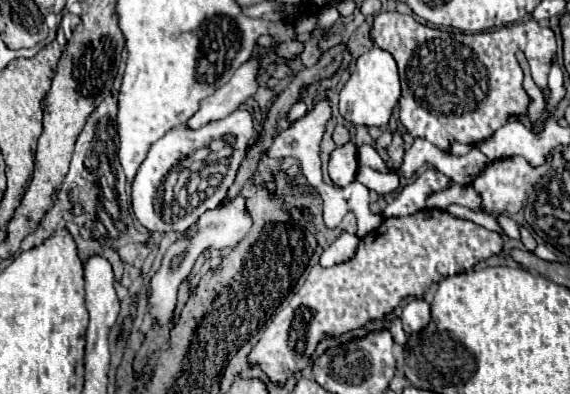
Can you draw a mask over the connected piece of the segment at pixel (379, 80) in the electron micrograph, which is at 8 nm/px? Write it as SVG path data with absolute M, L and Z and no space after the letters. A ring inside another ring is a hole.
M373 47L371 51L363 53L357 59L357 65L355 65L349 81L341 89L339 113L351 125L385 127L389 123L393 107L399 101L399 93L401 93L401 89L399 89L399 71L397 71L395 59L387 51L383 51L379 47Z

